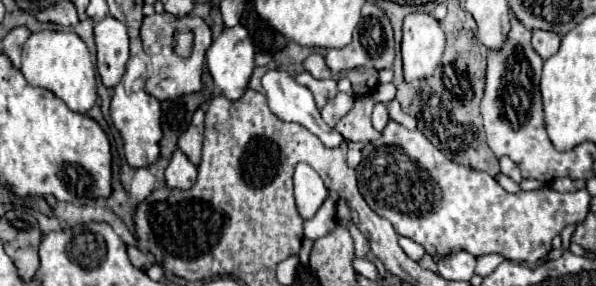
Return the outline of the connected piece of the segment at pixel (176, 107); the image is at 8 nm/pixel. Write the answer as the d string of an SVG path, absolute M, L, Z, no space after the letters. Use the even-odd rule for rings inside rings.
M204 71L202 79L204 79L204 91L182 95L178 99L170 99L162 103L162 131L164 131L164 137L160 141L162 157L172 157L172 153L176 151L176 141L186 131L188 123L192 121L194 111L206 99L210 99L214 91L214 81L208 71Z

